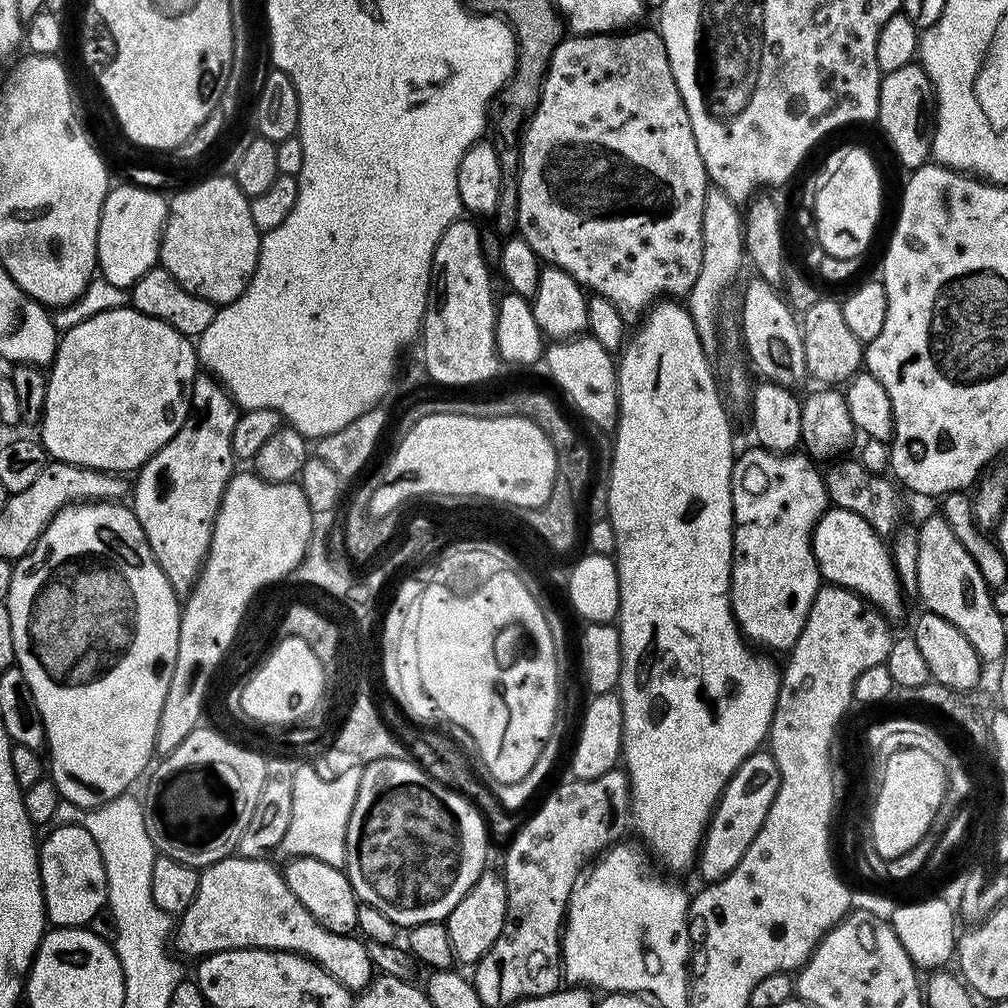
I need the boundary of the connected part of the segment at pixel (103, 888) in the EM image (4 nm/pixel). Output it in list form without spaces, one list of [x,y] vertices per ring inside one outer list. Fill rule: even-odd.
[[[56,824],[52,830],[38,844],[45,917],[53,927],[89,925],[91,919],[105,909],[108,900],[105,864],[98,842],[94,842],[88,831],[77,824]]]

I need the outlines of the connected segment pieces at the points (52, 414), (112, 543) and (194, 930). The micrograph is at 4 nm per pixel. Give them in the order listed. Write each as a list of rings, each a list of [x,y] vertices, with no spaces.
[[[125,306],[118,309],[110,309],[94,314],[85,320],[80,320],[76,326],[65,331],[59,337],[56,345],[56,356],[47,369],[48,389],[46,390],[46,402],[44,403],[44,415],[38,421],[40,433],[38,439],[44,445],[44,451],[53,461],[76,464],[78,467],[95,468],[100,472],[113,474],[135,473],[150,459],[186,422],[189,412],[192,411],[192,383],[198,375],[198,348],[189,337],[184,336],[174,326],[166,326],[158,318],[150,318],[139,312],[137,308]]]
[[[81,502],[71,503],[67,507],[61,508],[57,515],[53,517],[52,521],[46,526],[41,536],[38,537],[32,549],[13,563],[12,569],[14,570],[14,578],[10,581],[10,594],[6,601],[8,609],[10,610],[10,630],[14,630],[14,650],[16,651],[15,667],[20,668],[22,674],[26,674],[26,682],[30,682],[30,690],[34,694],[34,702],[38,706],[38,714],[42,714],[42,722],[46,730],[46,738],[48,739],[46,756],[50,761],[50,778],[58,786],[61,800],[69,800],[71,804],[77,804],[80,808],[97,808],[106,802],[110,802],[114,798],[125,795],[125,793],[131,789],[128,787],[143,774],[144,767],[149,763],[148,768],[149,765],[153,763],[154,753],[156,751],[158,718],[162,714],[162,702],[166,702],[166,690],[170,686],[170,678],[172,677],[172,671],[176,665],[176,655],[178,654],[178,634],[180,633],[180,613],[182,611],[182,604],[178,599],[178,593],[170,586],[166,574],[162,574],[162,566],[158,566],[158,562],[154,558],[154,554],[146,542],[146,534],[138,522],[138,518],[132,513],[131,507],[124,505],[123,508],[122,505],[124,504],[120,502]]]
[[[238,854],[214,862],[200,872],[198,894],[194,902],[179,917],[174,930],[174,946],[188,956],[203,958],[211,952],[222,952],[226,949],[265,948],[283,952],[297,952],[307,960],[313,960],[322,966],[341,986],[353,994],[359,994],[372,983],[374,969],[370,954],[366,954],[363,941],[353,935],[338,935],[326,930],[294,897],[294,892],[286,886],[279,867],[275,868],[264,858],[246,859]]]

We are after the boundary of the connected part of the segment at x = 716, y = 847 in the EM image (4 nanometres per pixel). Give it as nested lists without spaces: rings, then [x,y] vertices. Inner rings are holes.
[[[771,751],[755,752],[730,778],[730,782],[722,790],[720,800],[712,812],[712,820],[704,832],[704,843],[698,853],[698,869],[706,878],[715,882],[742,862],[742,854],[750,850],[750,842],[758,838],[758,830],[762,830],[762,822],[766,822],[766,814],[770,814],[770,806],[778,794],[780,771],[778,762],[774,762]]]

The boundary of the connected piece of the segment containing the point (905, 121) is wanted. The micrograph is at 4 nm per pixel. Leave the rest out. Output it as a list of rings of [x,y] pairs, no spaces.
[[[919,62],[890,70],[880,78],[878,90],[878,114],[876,120],[888,139],[894,155],[907,170],[921,168],[929,163],[932,150],[932,128],[924,125],[924,116],[931,117],[934,112],[934,93],[926,70]]]

